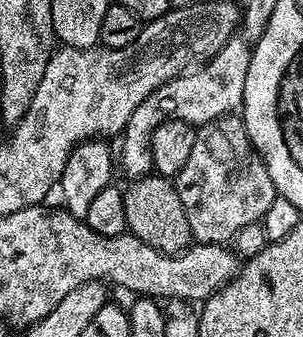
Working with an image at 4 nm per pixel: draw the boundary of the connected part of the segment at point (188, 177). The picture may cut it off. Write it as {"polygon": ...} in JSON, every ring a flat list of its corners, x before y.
{"polygon":[[241,114,211,118,209,122,197,128,196,145,192,145,192,153,176,177,176,186,188,215,193,242,226,245,244,225,262,222,276,192,264,161,248,137]]}

